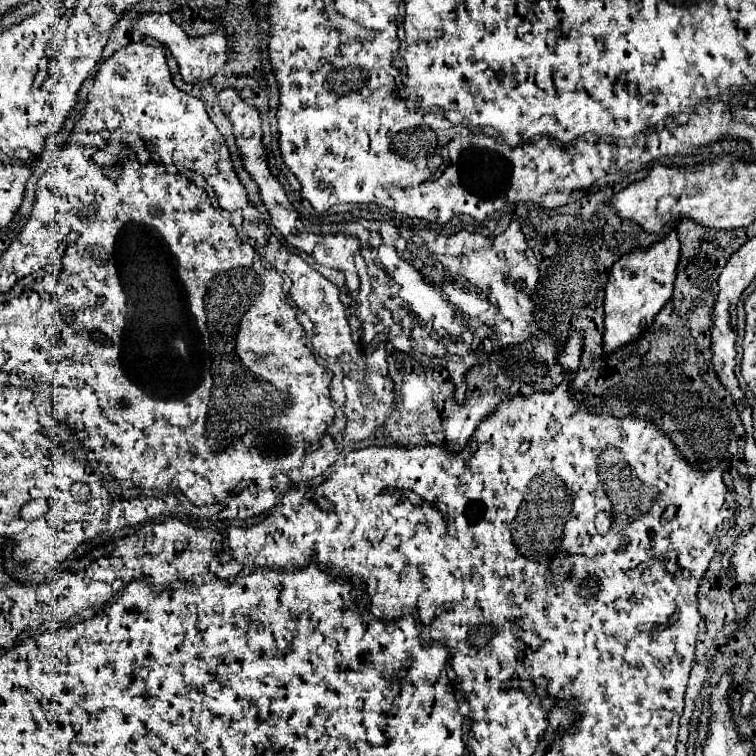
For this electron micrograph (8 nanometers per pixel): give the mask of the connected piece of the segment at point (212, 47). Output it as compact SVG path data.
M144 13L133 24L132 31L141 36L154 37L154 39L158 39L164 45L167 45L171 56L178 61L180 75L182 75L182 79L186 83L192 83L192 81L198 81L198 79L200 81L208 81L210 75L214 75L228 59L228 45L226 45L226 31L224 31L224 27L218 27L214 33L204 35L204 37L190 37L168 15Z

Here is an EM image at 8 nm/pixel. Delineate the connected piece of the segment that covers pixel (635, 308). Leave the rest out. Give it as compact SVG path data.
M670 231L658 243L648 249L634 249L616 261L610 269L610 279L606 285L604 303L604 353L610 355L618 347L636 339L644 327L648 327L654 315L672 297L672 287L676 279L676 267L680 261L680 241L678 233Z

